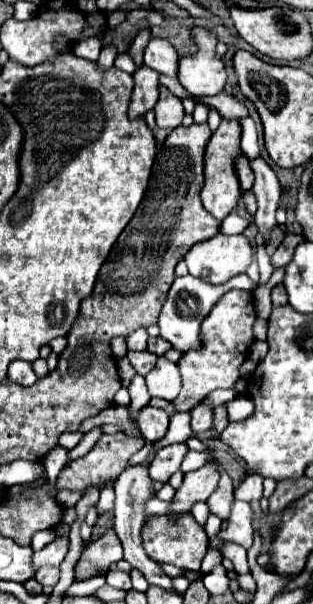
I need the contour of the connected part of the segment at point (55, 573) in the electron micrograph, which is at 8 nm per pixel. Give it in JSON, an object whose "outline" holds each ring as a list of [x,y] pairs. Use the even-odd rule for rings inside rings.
{"outline":[[[39,568],[35,574],[35,580],[41,586],[55,586],[59,580],[59,568]]]}

